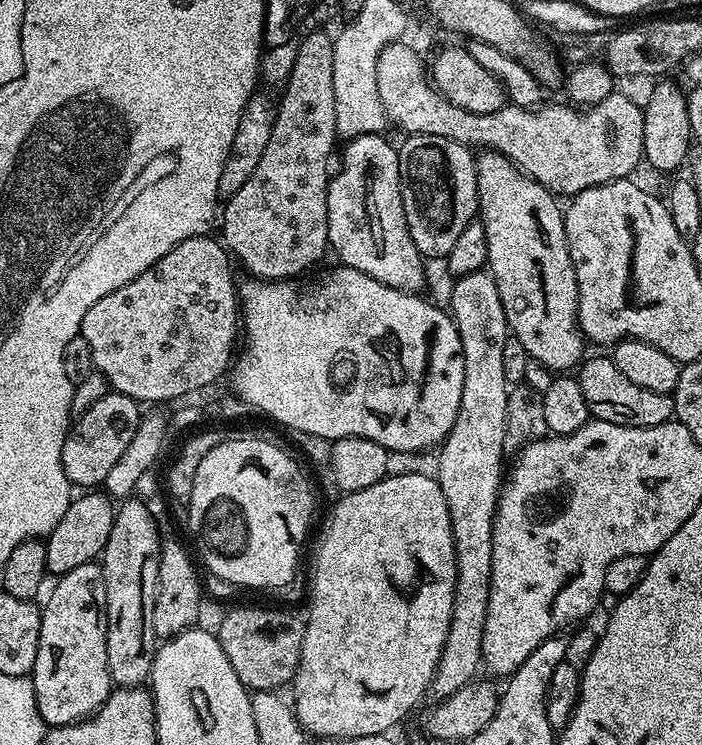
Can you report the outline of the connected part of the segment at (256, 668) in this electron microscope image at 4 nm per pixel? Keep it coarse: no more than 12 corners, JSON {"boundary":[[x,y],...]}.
{"boundary":[[231,608],[218,633],[252,692],[291,685],[305,621]]}

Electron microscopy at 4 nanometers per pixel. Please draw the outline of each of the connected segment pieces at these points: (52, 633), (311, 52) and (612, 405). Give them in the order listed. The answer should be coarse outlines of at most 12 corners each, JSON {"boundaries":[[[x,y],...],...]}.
{"boundaries":[[[99,563],[55,581],[30,679],[45,725],[114,690]],[[300,37],[254,174],[222,208],[258,280],[329,251],[333,37]],[[607,355],[578,368],[589,417],[633,428],[673,419],[669,393],[634,386]]]}

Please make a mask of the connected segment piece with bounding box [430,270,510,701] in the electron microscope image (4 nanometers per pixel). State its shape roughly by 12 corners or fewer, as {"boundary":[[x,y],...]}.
{"boundary":[[486,270],[452,288],[458,418],[434,475],[456,551],[431,695],[482,668],[510,335]]}

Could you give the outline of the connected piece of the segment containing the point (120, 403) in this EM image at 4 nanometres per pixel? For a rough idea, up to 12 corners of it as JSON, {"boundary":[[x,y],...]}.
{"boundary":[[109,391],[62,446],[69,484],[103,485],[126,454],[141,405]]}

